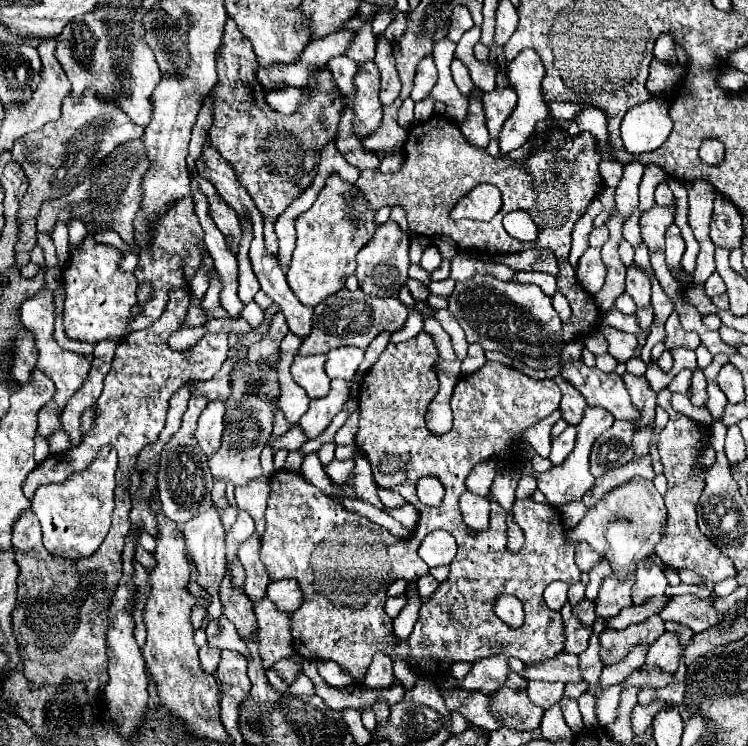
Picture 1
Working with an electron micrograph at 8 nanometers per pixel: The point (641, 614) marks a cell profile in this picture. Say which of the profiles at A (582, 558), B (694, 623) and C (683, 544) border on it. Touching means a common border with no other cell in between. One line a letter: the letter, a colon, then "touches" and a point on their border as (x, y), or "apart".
A: apart
B: touches (663, 606)
C: apart

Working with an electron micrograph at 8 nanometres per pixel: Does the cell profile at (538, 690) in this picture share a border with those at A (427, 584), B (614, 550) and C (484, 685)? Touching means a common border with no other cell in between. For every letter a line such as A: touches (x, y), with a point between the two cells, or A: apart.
A: apart
B: apart
C: apart

